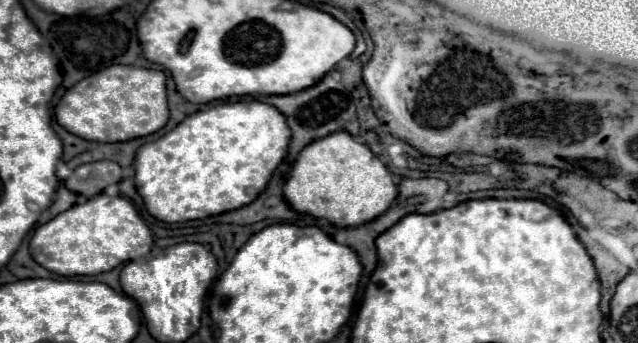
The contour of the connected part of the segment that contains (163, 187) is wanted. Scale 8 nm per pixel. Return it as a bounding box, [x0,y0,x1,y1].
[134,101,290,223]

